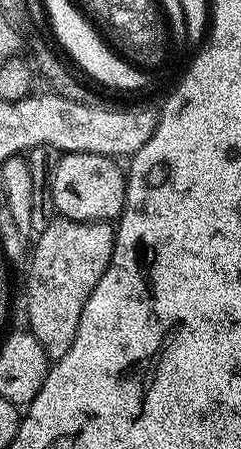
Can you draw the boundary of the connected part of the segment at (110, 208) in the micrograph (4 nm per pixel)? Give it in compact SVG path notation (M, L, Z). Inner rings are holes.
M73 151L64 153L56 160L52 171L52 200L63 218L76 219L79 223L116 221L124 212L125 172L115 158Z

